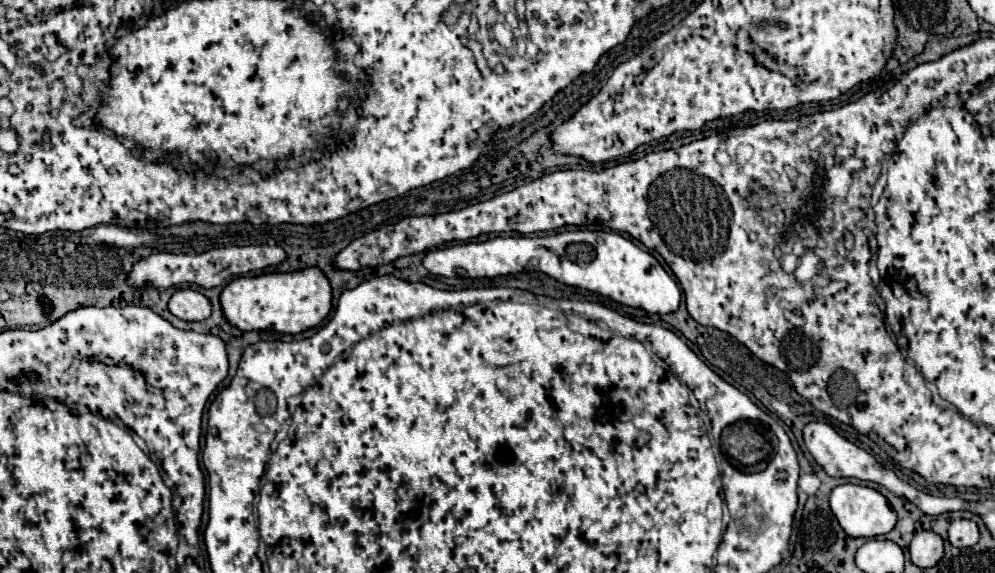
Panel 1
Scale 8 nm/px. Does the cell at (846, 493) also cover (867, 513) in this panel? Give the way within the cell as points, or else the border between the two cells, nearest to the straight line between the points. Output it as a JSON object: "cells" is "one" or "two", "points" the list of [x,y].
{"cells":"one","points":[[859,501]]}

